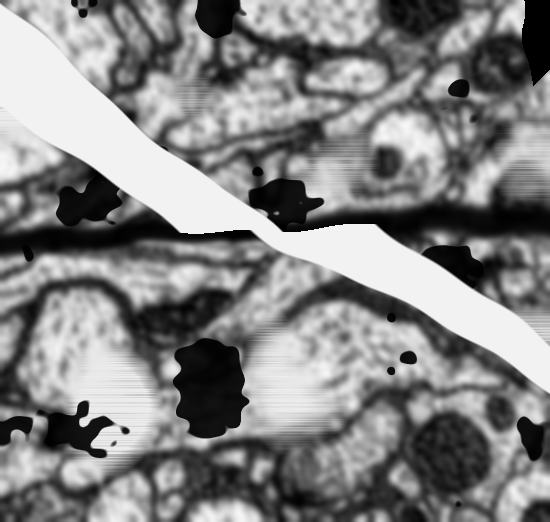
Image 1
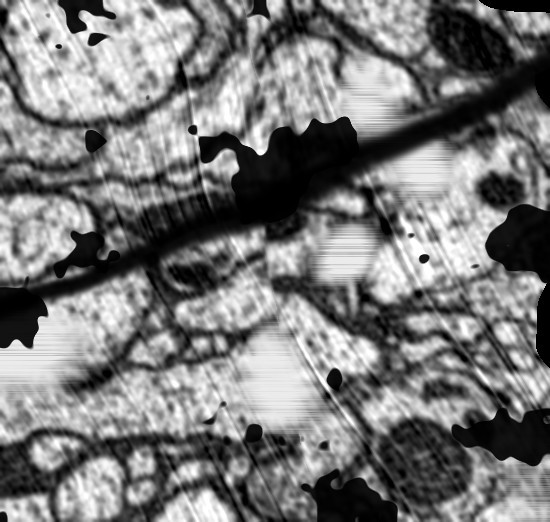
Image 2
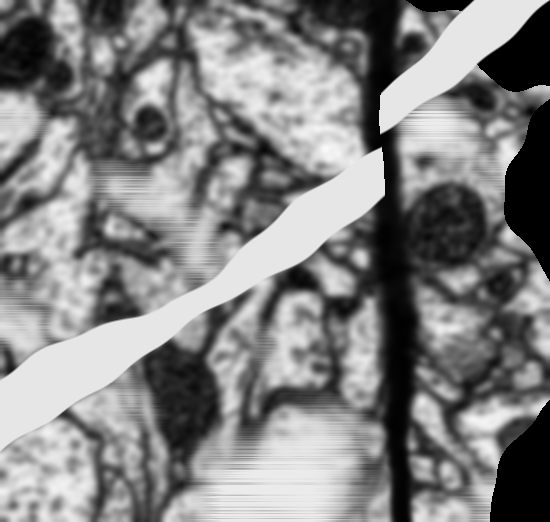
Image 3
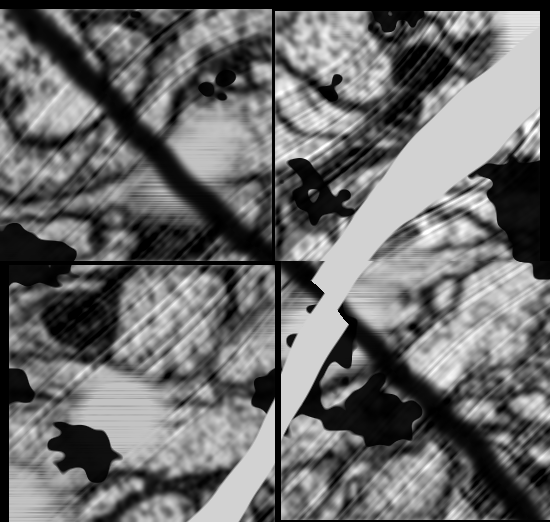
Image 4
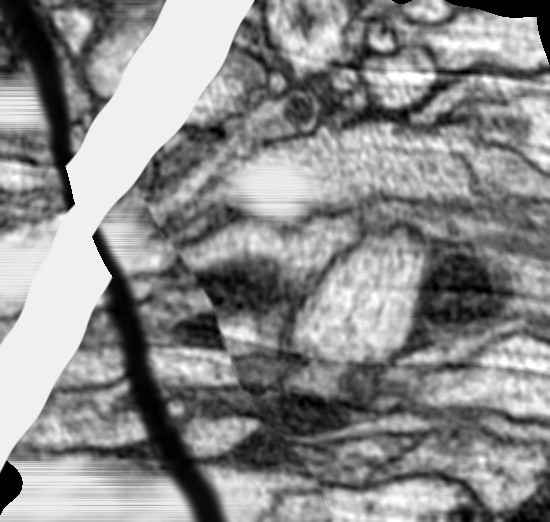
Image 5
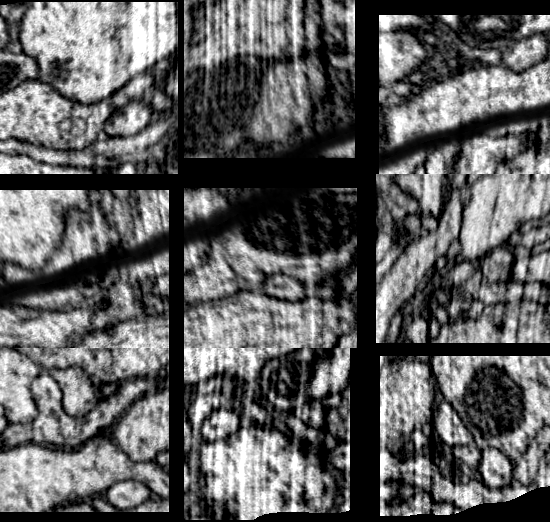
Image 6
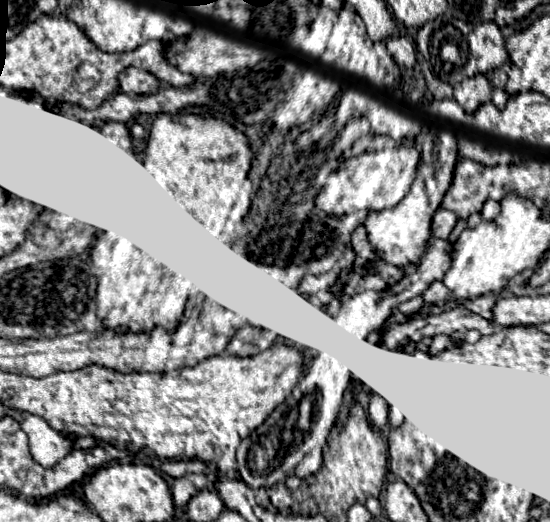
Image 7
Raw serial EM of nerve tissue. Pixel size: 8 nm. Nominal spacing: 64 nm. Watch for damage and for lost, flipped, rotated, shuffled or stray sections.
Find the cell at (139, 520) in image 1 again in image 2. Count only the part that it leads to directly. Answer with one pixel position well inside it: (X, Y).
(93, 491)

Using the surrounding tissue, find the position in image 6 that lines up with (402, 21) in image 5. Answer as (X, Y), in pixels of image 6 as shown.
(154, 483)

